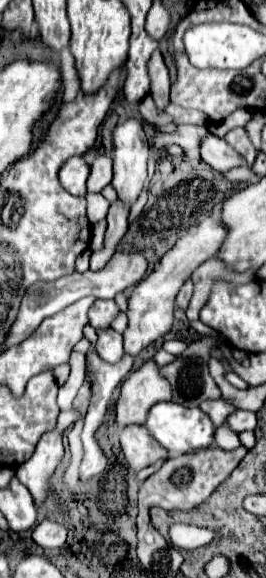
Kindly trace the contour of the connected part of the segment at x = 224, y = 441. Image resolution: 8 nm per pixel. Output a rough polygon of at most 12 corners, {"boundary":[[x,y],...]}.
{"boundary":[[219,427],[215,447],[235,449],[239,437],[229,427]]}

